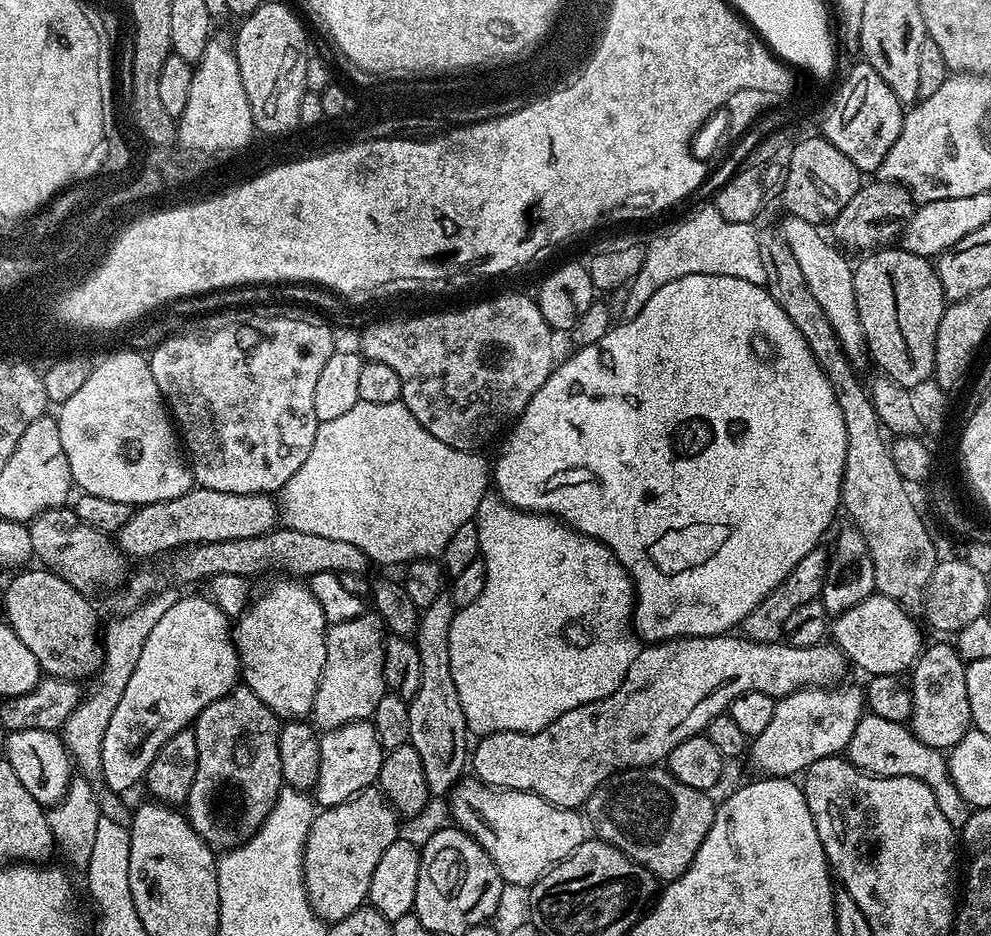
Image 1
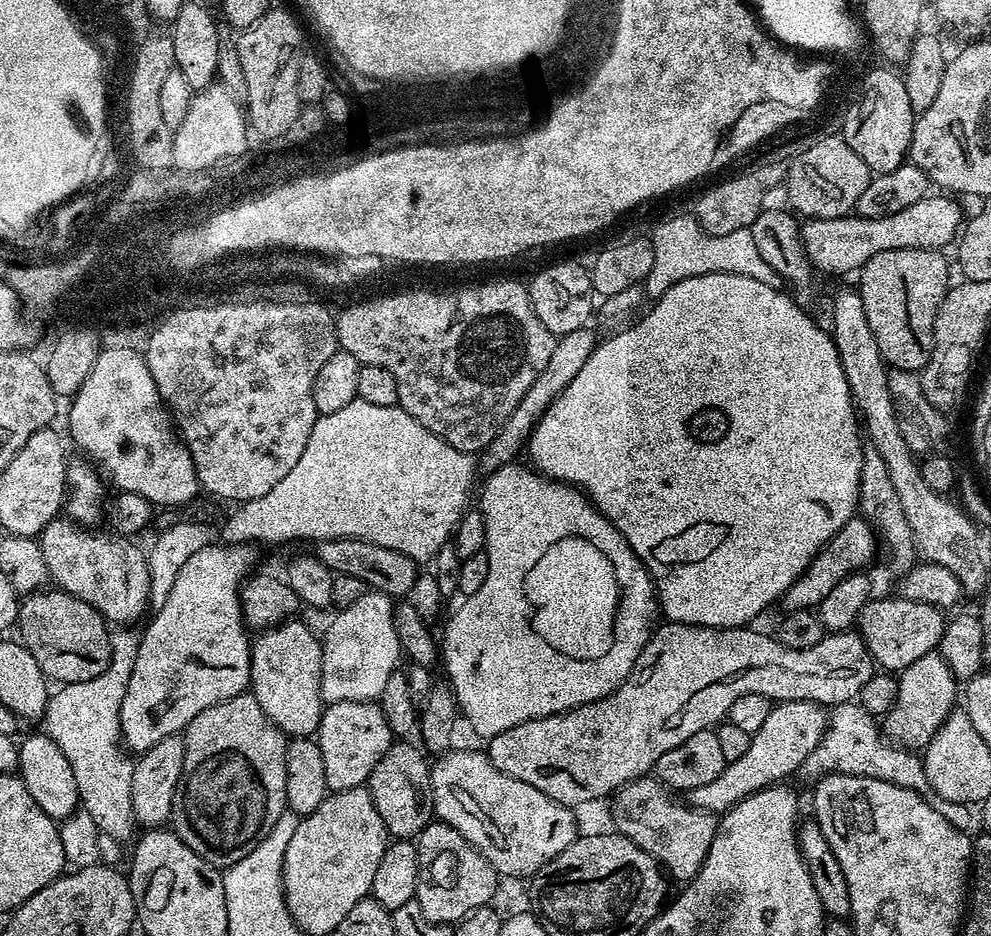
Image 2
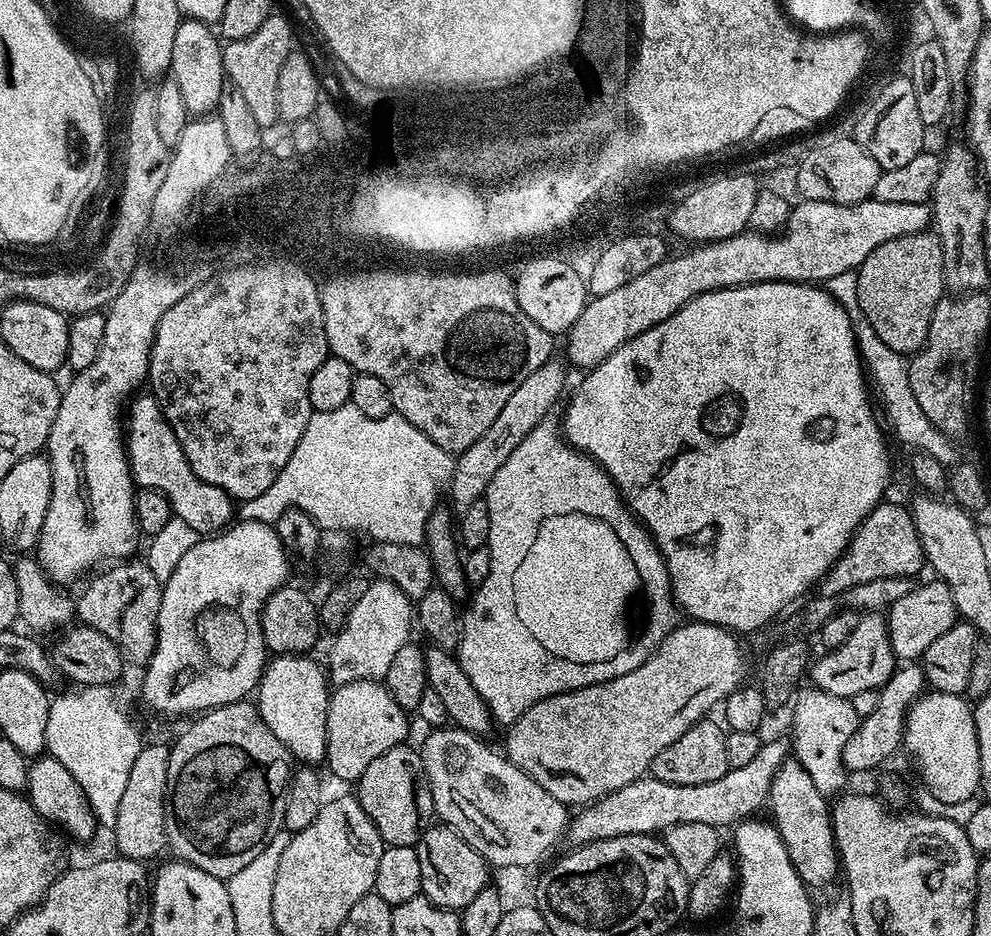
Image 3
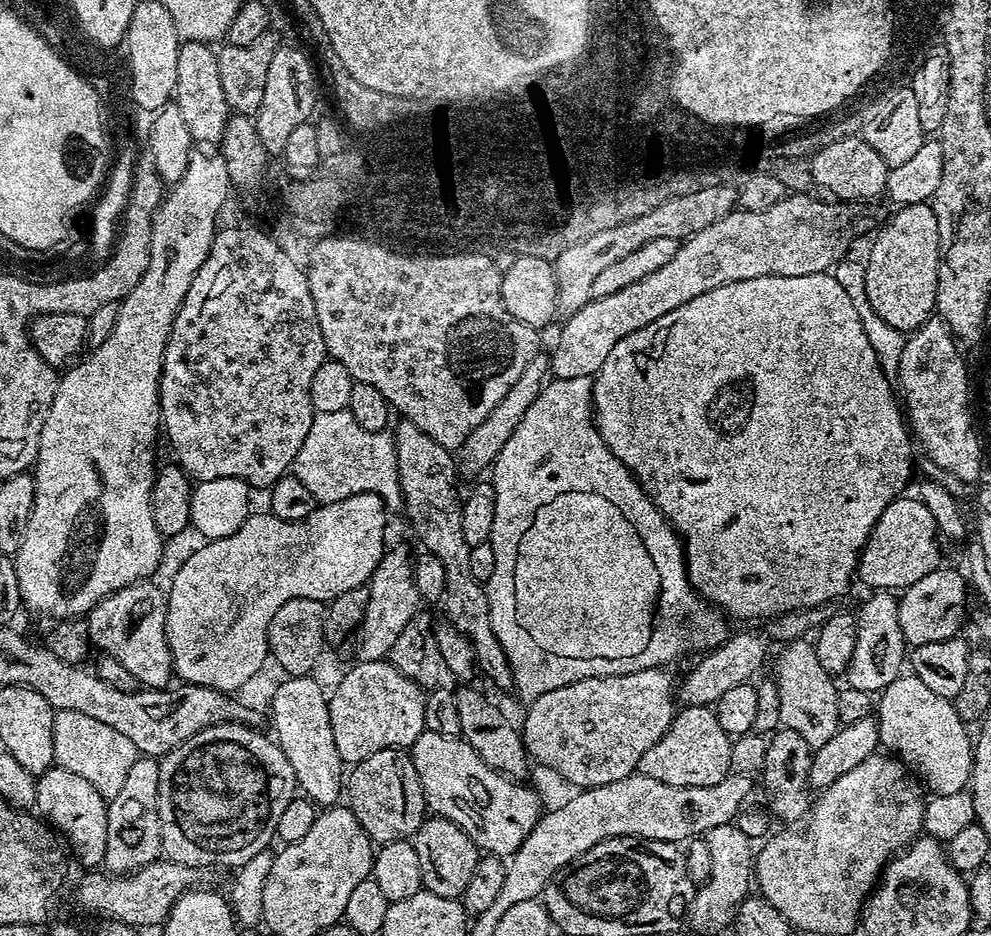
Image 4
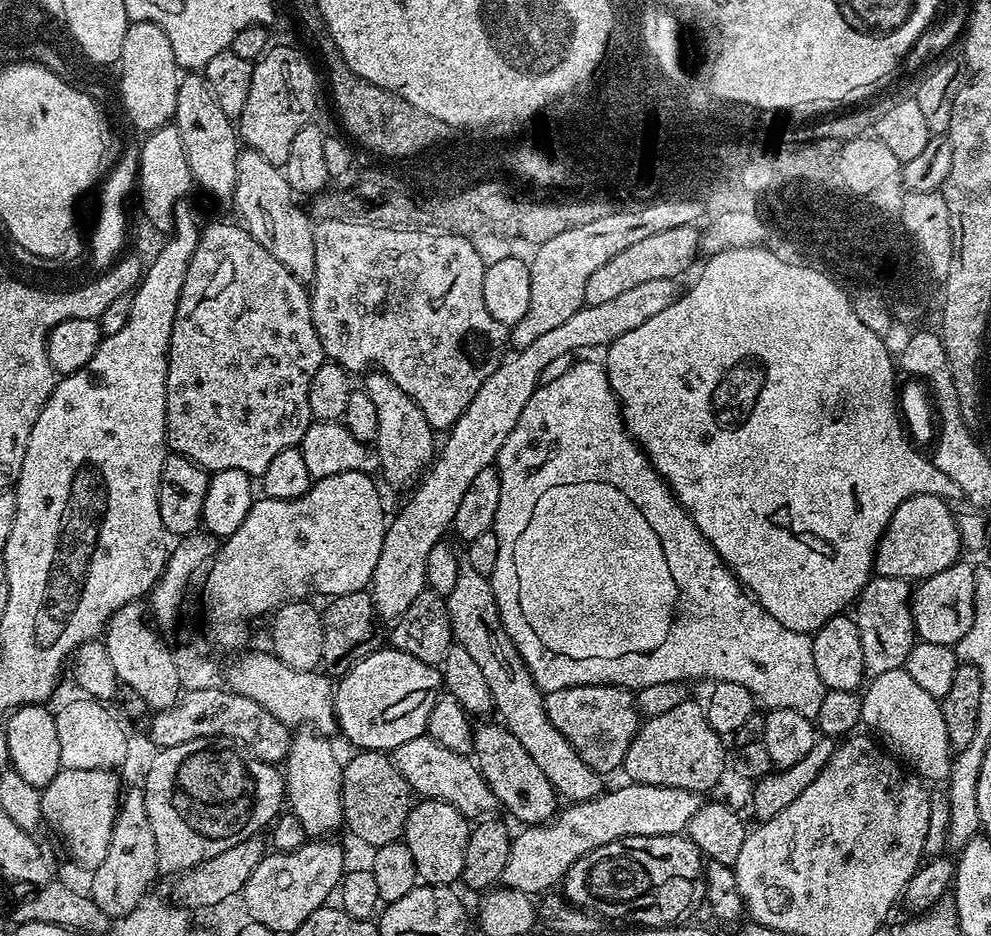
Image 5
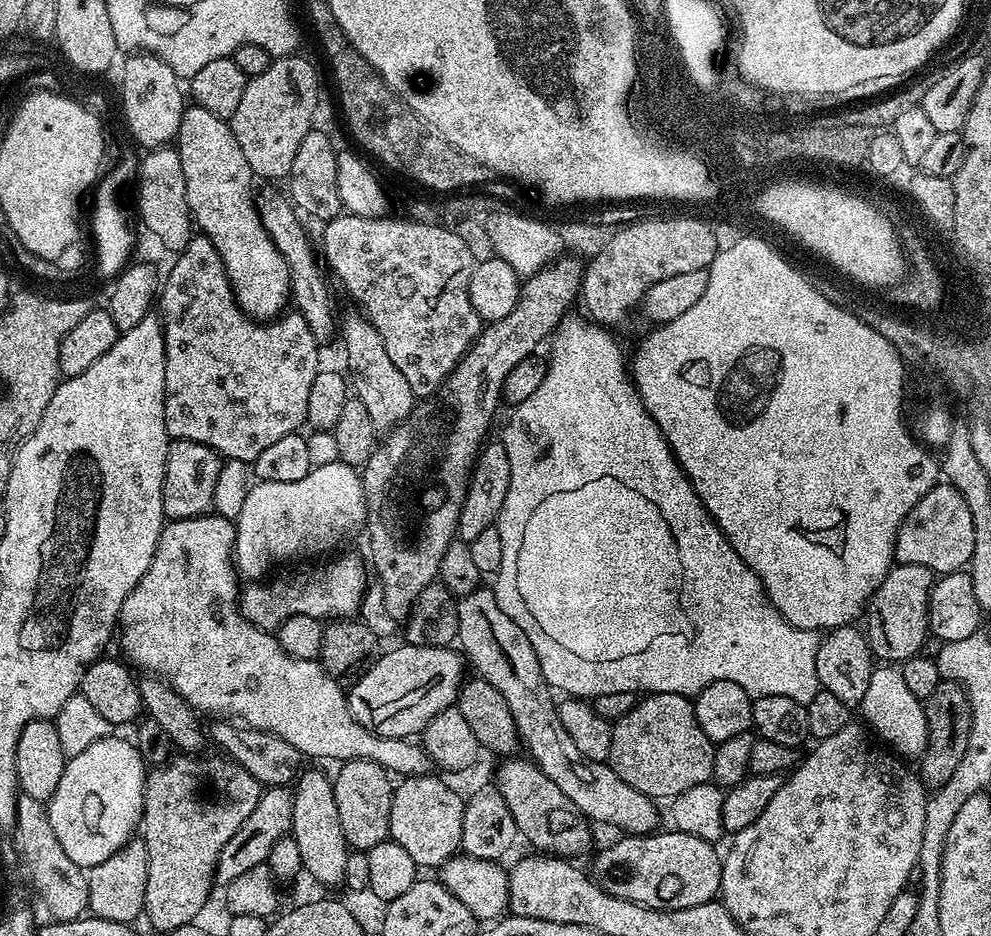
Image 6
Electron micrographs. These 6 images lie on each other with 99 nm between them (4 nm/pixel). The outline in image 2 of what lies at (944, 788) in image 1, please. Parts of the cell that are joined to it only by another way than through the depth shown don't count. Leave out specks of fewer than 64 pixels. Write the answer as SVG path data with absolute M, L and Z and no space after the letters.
M859 702L838 704L831 709L828 729L824 731L824 737L820 739L818 746L810 750L802 772L803 775L808 775L809 781L812 782L828 773L880 779L882 782L893 783L894 786L917 792L934 810L938 810L951 826L968 830L972 820L974 824L973 809L966 804L950 802L933 790L930 786L930 778L926 778L923 759L915 751L891 743L884 735L877 717L871 716Z

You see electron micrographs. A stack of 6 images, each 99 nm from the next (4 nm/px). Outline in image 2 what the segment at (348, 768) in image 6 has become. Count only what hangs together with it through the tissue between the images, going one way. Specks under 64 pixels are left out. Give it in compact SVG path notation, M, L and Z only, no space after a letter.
M393 742L386 754L382 754L378 766L374 766L366 785L389 837L397 840L412 840L419 836L420 831L434 816L432 770L430 760L427 760L429 757L420 748L421 753L414 745L408 743L412 742Z

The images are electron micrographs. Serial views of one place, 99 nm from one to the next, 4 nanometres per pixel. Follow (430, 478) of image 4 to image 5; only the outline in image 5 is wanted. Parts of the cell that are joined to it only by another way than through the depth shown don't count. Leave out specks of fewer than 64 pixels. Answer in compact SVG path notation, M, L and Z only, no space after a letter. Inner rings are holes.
M372 370L363 380L363 392L370 394L374 406L378 406L378 438L374 451L379 467L382 472L384 468L384 476L390 483L415 485L421 479L422 470L427 469L437 455L438 440L436 444L435 438L432 437L435 436L434 430L426 414L422 414L422 410L414 402L414 398L410 398L406 390L401 390L395 384L394 378L382 371ZM461 563L458 582L446 599L455 643L460 644L462 650L467 650L474 657L474 662L478 662L490 686L495 715L500 715L501 717L497 717L504 727L510 730L510 734L514 734L514 738L518 738L518 742L522 742L522 746L526 746L526 754L530 754L530 758L538 762L542 774L546 774L553 789L563 799L565 796L565 801L568 802L593 800L605 791L605 777L595 772L586 762L582 762L582 758L576 753L574 746L570 746L562 730L558 730L554 722L550 722L544 705L545 693L541 692L534 682L522 654L518 654L510 634L506 634L502 626L491 579L478 574L474 566Z

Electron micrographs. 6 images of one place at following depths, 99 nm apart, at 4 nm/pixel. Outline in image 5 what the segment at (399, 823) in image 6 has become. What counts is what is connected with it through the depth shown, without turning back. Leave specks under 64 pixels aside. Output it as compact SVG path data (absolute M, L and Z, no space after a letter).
M425 800L413 803L406 818L402 843L414 858L417 877L425 884L452 886L464 875L466 842L470 831L469 817L454 806L441 800Z

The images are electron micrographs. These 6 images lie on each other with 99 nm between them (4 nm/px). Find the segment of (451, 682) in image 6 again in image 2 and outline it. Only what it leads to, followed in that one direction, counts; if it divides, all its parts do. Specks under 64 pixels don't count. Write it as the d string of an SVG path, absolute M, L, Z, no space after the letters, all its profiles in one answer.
M366 700L327 705L314 736L322 750L322 763L326 765L326 786L329 793L367 785L374 766L378 766L382 754L386 754L394 742L386 714L379 703Z

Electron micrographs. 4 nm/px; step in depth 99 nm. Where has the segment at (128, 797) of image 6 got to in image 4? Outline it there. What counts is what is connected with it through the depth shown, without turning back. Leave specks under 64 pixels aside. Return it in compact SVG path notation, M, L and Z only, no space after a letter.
M59 766L47 768L36 781L35 811L63 837L74 860L76 855L84 870L96 870L103 865L108 805L86 778L78 778L78 774L70 774L70 770Z

